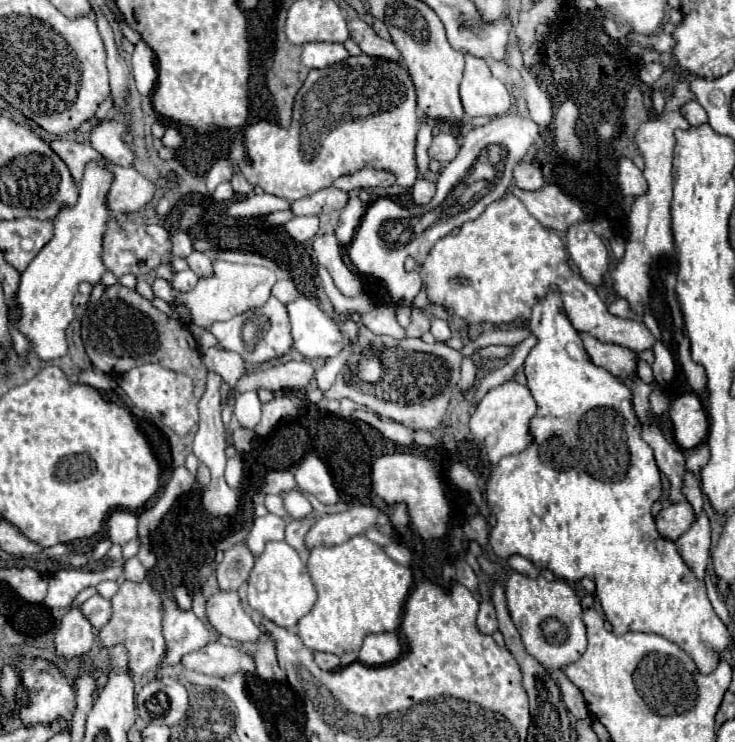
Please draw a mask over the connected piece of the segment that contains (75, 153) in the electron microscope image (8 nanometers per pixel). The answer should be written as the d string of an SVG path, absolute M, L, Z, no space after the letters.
M59 139L59 141L51 143L51 149L65 161L75 183L81 181L81 175L83 175L87 163L101 159L101 155L97 155L97 151L93 151L93 147L89 147L89 143Z

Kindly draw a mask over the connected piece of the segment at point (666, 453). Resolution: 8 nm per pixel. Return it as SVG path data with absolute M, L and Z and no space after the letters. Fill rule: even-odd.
M653 421L651 425L643 425L643 439L653 447L657 467L669 481L669 489L667 489L669 501L671 503L685 501L685 495L683 495L685 457L679 451L681 447L677 447L675 443L669 443L669 441L663 439L663 435L661 435L661 431L657 427L657 421Z

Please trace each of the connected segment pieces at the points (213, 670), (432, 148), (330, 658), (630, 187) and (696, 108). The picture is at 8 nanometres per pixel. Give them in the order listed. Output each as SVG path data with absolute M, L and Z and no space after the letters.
M211 641L199 651L185 655L181 663L187 669L217 677L227 677L239 671L255 673L255 659L247 649L237 645L221 645L217 641Z
M441 131L439 135L435 135L427 149L429 157L437 159L439 163L449 163L451 159L455 159L457 151L459 151L459 143L451 131Z
M315 653L315 663L323 669L323 671L333 671L339 667L339 657L331 655L331 653Z
M615 153L617 155L617 185L619 185L619 191L623 195L631 195L631 197L637 197L641 195L645 189L647 189L647 181L641 173L641 169L637 169L637 165L623 157L621 153Z
M691 101L691 103L687 103L687 105L683 107L683 115L685 115L685 119L687 119L691 125L695 125L695 127L707 123L707 113L705 113L705 109L703 109L699 103L695 103L695 101Z

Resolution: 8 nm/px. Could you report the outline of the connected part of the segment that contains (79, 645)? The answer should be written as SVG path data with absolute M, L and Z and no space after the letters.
M71 609L59 625L55 651L61 657L83 657L93 645L93 627L79 609Z

